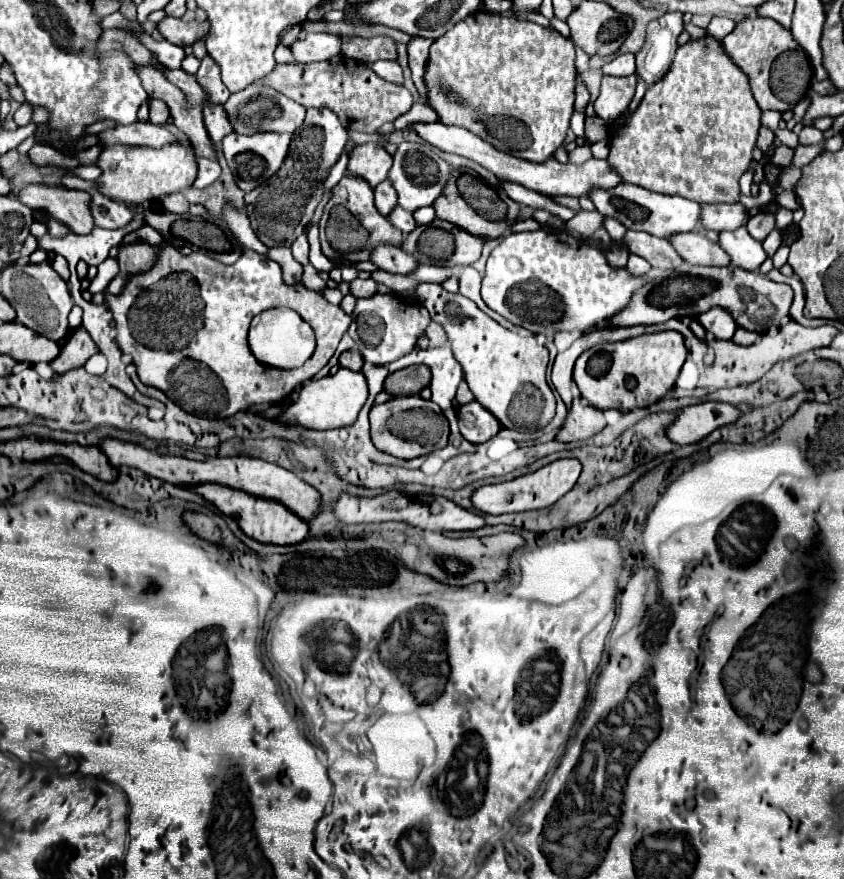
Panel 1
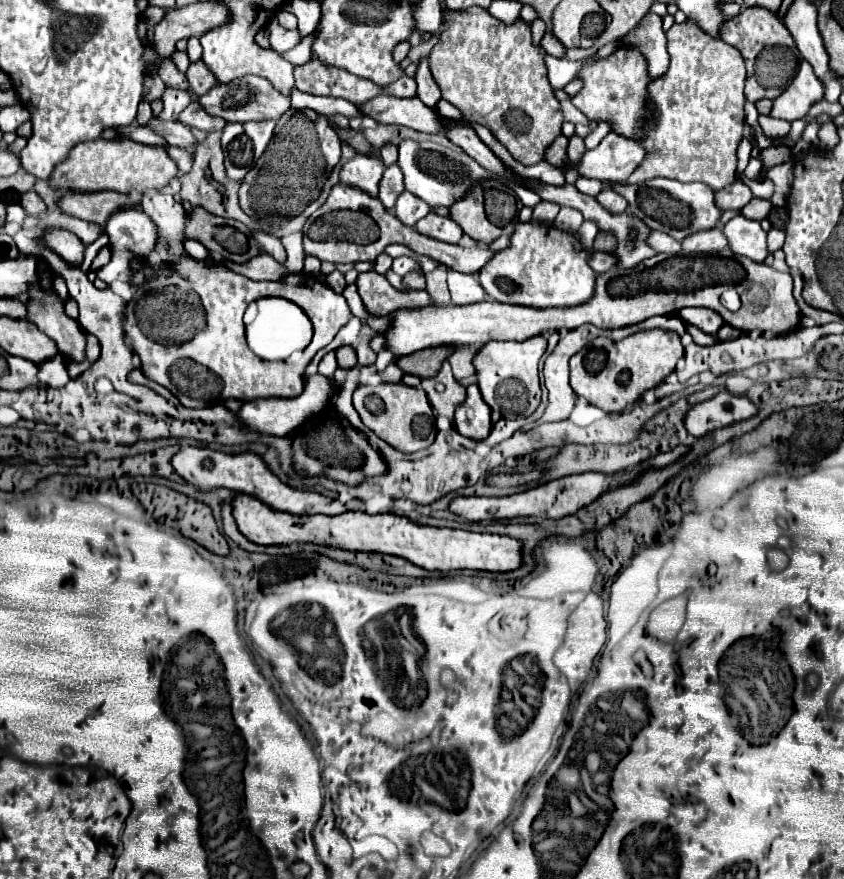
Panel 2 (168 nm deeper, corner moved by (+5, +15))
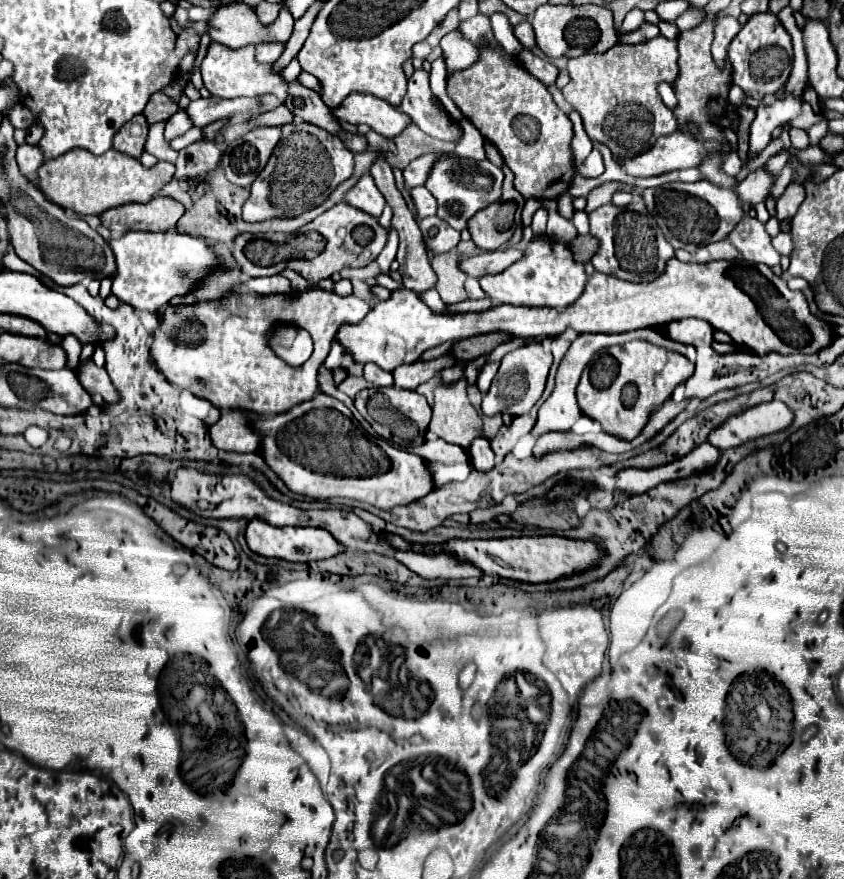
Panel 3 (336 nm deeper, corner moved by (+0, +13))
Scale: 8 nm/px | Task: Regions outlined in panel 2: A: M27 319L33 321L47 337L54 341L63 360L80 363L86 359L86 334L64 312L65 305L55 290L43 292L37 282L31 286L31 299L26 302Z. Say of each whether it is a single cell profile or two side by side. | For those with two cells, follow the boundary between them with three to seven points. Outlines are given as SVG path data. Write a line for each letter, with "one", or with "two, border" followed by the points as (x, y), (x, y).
A: one

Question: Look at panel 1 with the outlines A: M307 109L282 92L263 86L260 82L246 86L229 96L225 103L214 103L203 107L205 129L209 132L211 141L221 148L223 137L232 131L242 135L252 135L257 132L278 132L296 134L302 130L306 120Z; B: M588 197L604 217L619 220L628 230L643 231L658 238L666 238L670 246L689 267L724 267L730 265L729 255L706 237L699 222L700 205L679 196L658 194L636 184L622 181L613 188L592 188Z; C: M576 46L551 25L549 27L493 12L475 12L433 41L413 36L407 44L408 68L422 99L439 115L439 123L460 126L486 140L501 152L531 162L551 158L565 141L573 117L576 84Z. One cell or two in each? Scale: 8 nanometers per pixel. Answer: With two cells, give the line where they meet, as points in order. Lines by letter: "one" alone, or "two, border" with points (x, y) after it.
A: two, border (224, 103), (223, 107), (233, 130)
B: two, border (703, 232), (681, 231), (665, 237)
C: two, border (433, 41), (427, 52), (423, 73), (426, 100)

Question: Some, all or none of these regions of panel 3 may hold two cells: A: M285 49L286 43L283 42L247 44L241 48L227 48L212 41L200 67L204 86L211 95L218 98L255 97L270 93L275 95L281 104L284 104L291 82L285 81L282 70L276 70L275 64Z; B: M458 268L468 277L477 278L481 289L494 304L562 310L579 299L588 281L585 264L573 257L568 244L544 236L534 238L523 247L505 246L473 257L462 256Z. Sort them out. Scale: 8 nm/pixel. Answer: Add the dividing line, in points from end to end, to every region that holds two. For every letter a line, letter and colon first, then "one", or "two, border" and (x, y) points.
A: two, border (256, 44), (254, 48), (255, 59), (259, 62), (272, 62), (274, 64)
B: two, border (523, 247), (522, 255), (508, 266), (498, 272), (484, 274), (477, 279)

